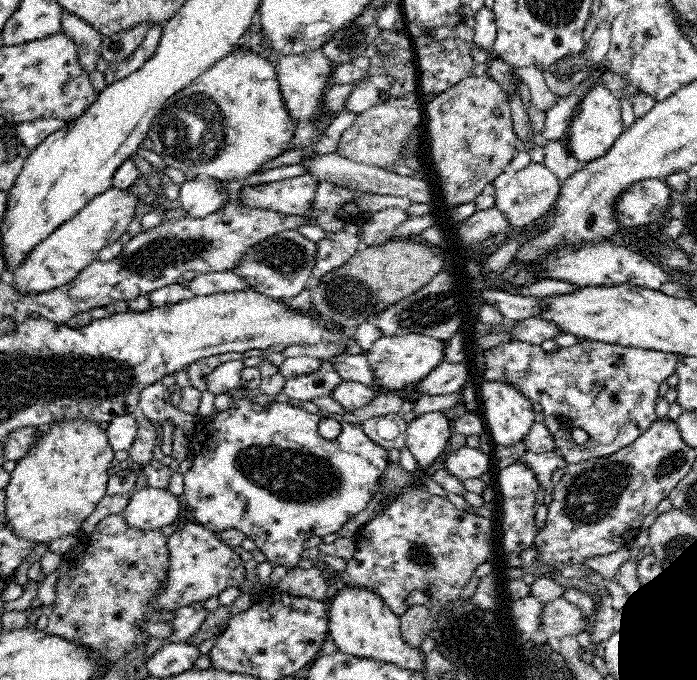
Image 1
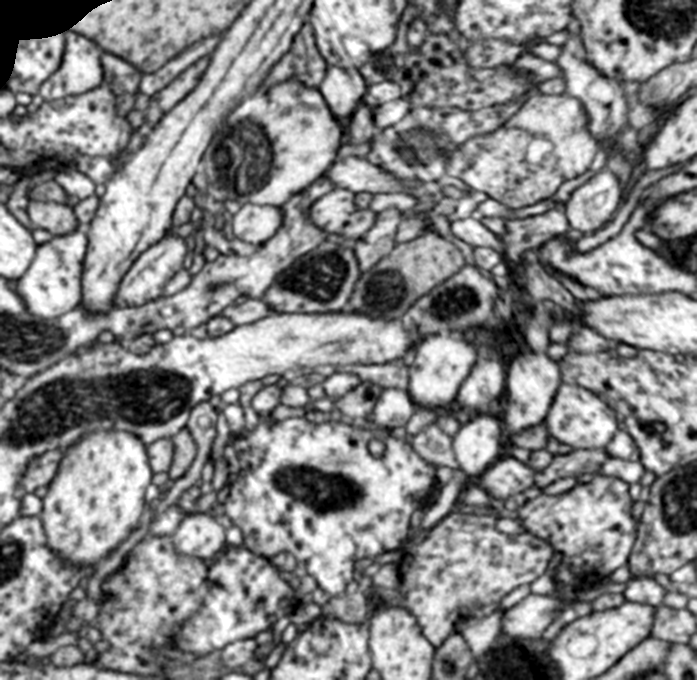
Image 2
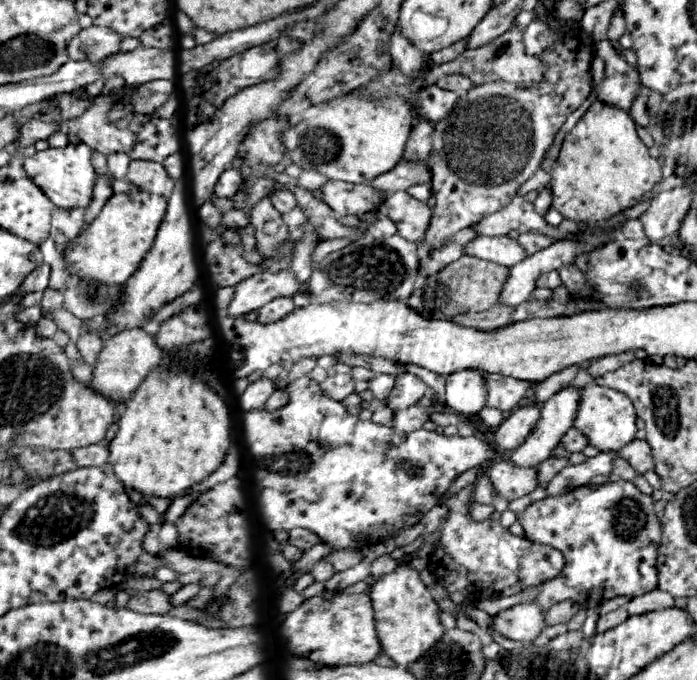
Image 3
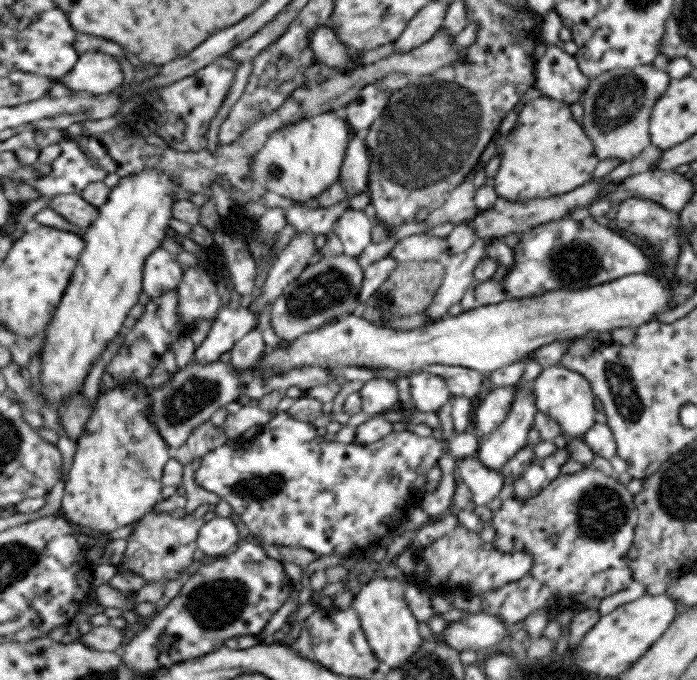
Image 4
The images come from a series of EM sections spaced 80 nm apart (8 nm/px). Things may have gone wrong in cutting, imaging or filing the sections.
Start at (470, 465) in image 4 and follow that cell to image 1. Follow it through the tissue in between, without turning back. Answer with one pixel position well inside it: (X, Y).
(467, 463)

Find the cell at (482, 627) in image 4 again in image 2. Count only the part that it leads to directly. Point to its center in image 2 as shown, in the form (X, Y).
(528, 620)

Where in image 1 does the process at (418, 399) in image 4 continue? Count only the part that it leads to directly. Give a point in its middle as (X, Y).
(399, 362)

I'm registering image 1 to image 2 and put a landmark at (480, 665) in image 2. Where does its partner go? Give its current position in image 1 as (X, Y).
(442, 634)

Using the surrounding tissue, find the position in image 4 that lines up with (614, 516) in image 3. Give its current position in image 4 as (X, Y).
(586, 508)

